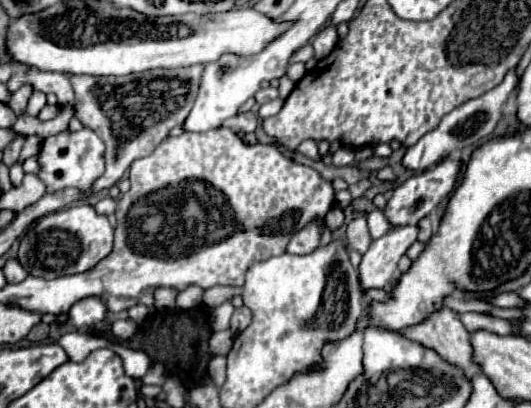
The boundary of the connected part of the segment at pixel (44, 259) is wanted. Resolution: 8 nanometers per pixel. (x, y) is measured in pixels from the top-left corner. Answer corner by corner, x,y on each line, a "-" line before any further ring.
73,205
63,211
55,211
37,219
19,243
17,261
21,267
35,277
55,279
59,275
83,273
95,267
113,247
113,229
105,215
97,215
91,205

